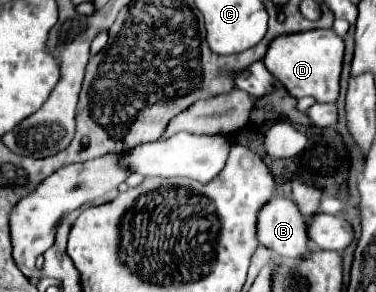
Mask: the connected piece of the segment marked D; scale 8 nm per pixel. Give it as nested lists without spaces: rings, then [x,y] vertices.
[[[308,30],[274,38],[262,62],[288,92],[294,92],[290,96],[312,96],[316,102],[336,102],[340,88],[338,80],[342,70],[342,56],[344,42],[334,30]]]

